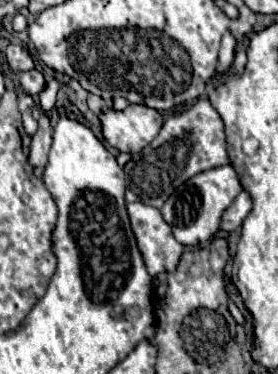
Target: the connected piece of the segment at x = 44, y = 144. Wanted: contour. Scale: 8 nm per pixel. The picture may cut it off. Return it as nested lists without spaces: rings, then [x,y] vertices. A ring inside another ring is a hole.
[[[42,113],[38,119],[38,131],[32,137],[32,145],[30,145],[30,163],[34,165],[34,171],[38,173],[38,177],[42,177],[42,169],[48,161],[50,145],[52,145],[52,127],[50,127],[48,115]]]

